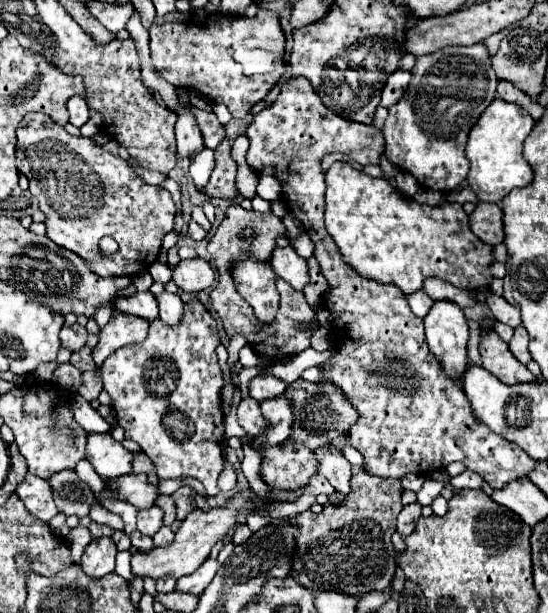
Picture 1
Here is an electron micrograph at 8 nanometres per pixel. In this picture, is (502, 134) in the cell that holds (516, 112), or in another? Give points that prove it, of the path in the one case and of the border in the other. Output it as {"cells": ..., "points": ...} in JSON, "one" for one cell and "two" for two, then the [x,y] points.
{"cells":"one","points":[[515,125]]}

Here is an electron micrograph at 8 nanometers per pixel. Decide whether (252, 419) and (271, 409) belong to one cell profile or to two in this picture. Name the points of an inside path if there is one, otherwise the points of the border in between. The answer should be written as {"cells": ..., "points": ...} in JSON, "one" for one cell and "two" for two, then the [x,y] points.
{"cells":"two","points":[[252,439],[257,439],[261,436],[269,426],[269,421],[262,415],[260,402]]}

